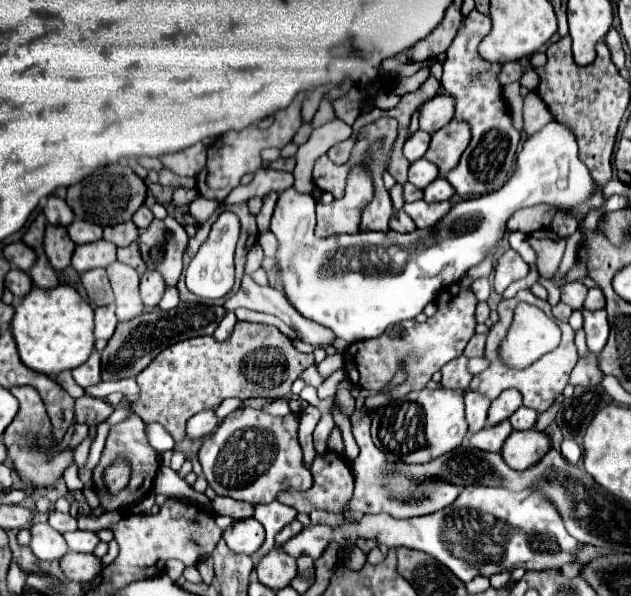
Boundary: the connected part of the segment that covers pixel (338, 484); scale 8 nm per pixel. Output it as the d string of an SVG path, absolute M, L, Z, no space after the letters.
M333 451L317 455L311 465L315 477L315 489L303 493L279 493L279 501L301 511L311 513L315 509L343 513L353 497L353 477L347 463Z

